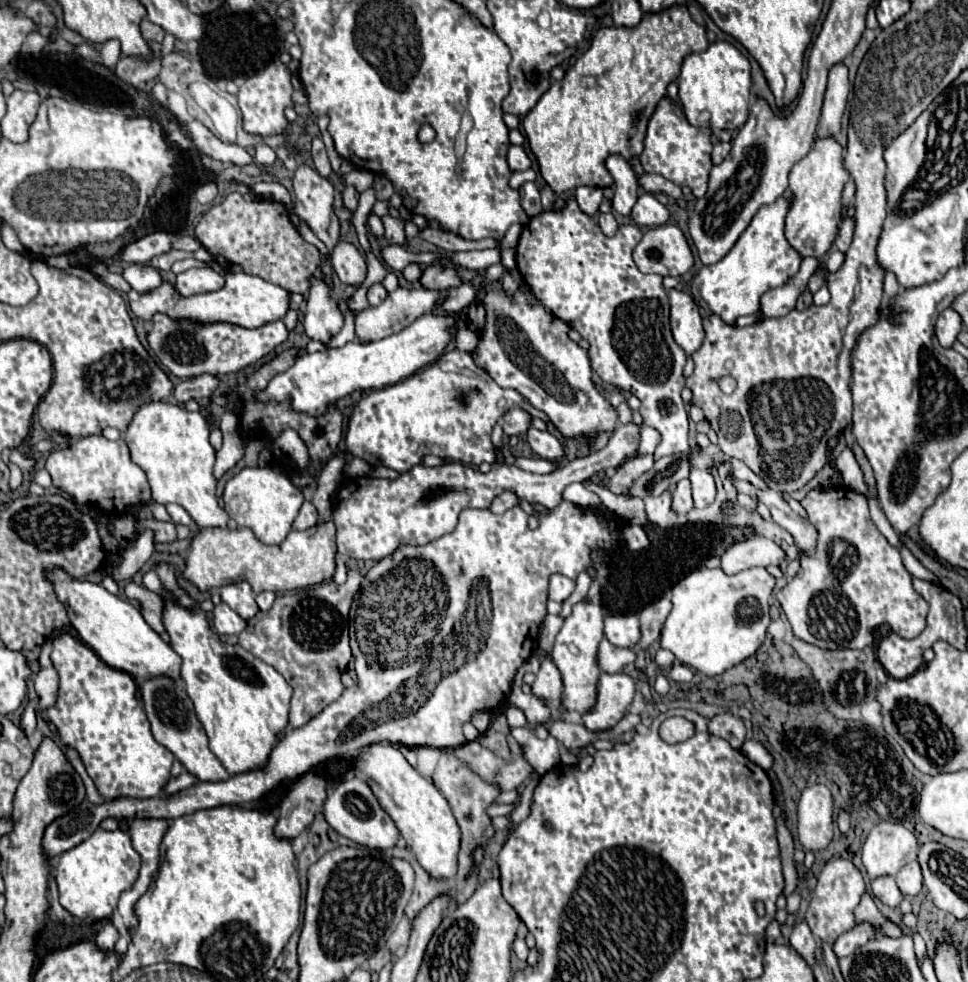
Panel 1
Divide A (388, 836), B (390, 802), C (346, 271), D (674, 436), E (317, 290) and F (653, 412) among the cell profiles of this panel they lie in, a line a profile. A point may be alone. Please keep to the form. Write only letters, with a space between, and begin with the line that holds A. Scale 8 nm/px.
A
B
C
D F
E

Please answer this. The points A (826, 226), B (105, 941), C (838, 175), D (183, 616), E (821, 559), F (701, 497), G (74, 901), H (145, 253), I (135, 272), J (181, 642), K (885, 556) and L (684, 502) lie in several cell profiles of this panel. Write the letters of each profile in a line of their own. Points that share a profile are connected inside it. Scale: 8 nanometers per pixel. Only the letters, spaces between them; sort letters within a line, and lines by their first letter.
A C
B
D J
E K
F
G
H
I
L

